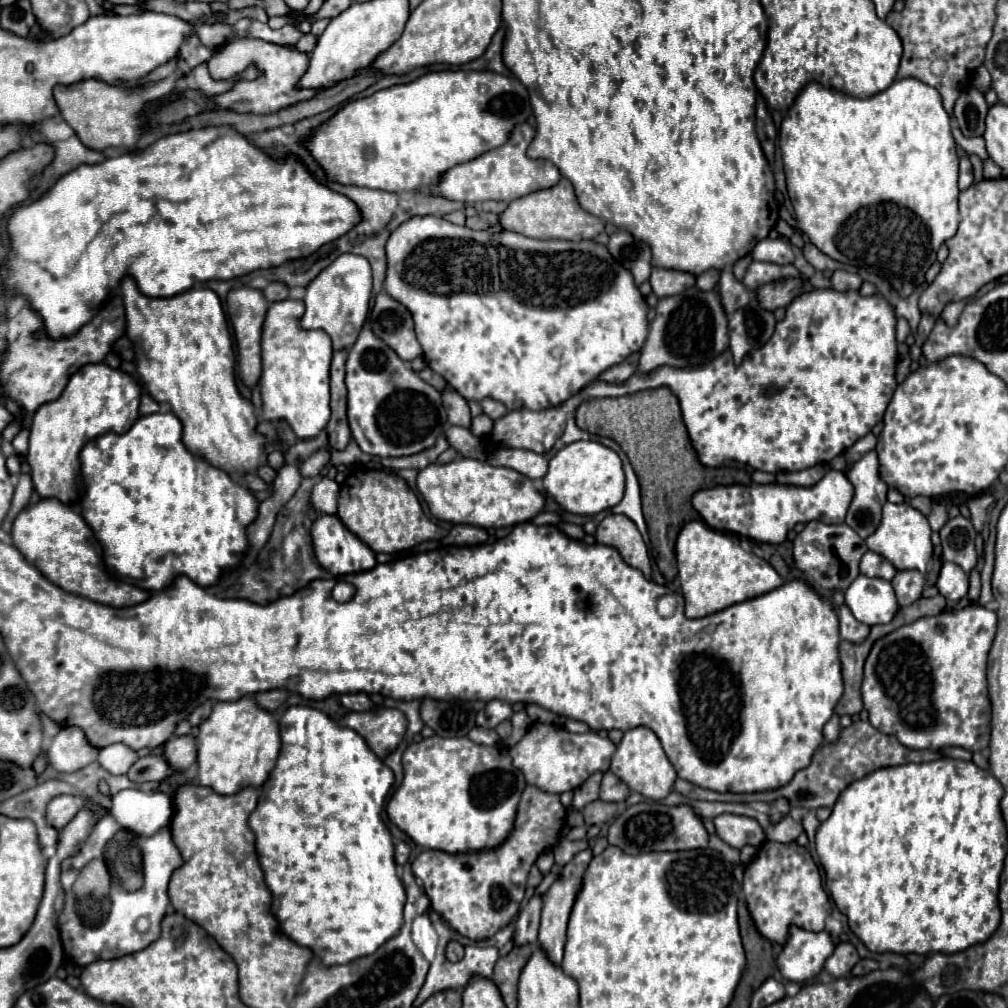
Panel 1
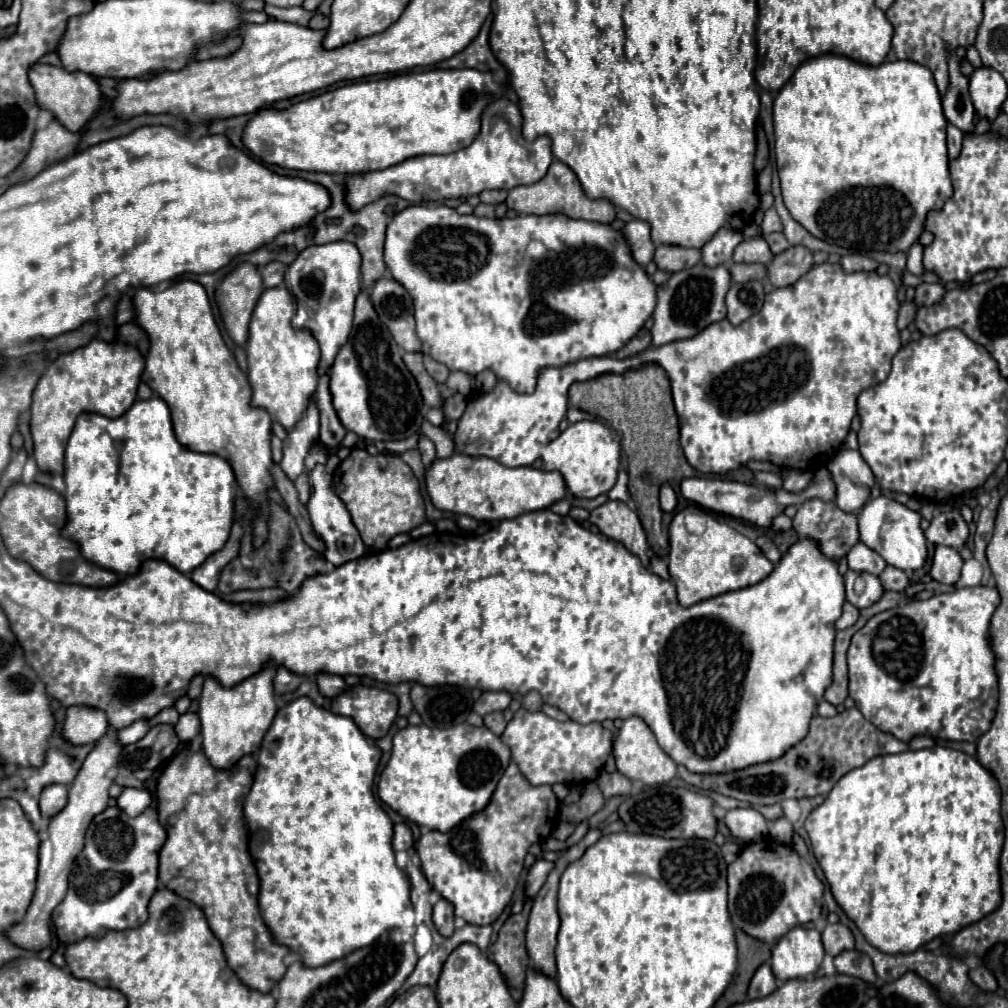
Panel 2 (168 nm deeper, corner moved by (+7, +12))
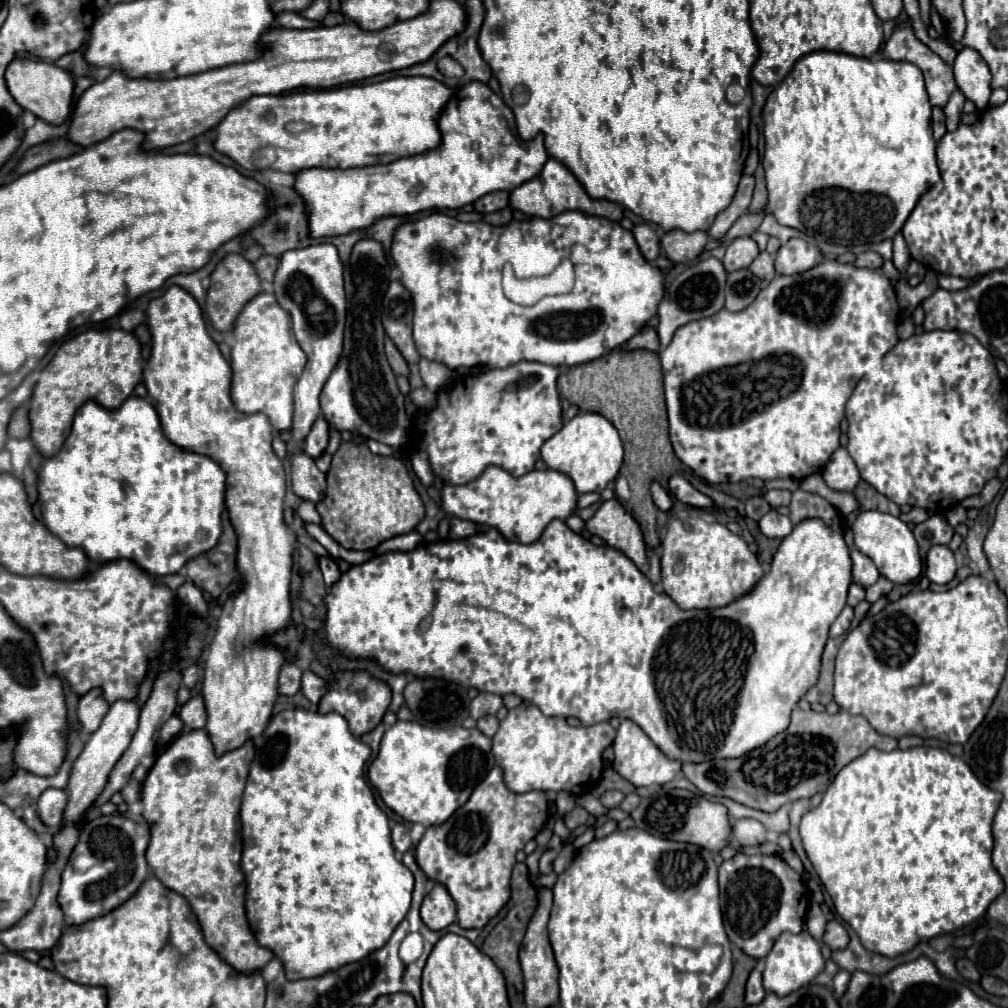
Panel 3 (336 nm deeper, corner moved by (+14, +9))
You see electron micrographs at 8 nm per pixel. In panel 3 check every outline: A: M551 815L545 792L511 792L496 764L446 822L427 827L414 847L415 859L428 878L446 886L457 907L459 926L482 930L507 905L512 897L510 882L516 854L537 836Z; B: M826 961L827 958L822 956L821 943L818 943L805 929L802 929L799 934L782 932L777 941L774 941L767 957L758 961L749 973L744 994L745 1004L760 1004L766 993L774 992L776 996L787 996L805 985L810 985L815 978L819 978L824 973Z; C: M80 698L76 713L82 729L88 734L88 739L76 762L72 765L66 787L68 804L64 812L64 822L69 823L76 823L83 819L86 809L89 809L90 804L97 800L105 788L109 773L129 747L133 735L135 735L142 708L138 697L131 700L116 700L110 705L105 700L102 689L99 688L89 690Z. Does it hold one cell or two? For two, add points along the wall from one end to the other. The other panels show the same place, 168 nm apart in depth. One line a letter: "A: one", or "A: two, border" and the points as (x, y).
A: one
B: two, border (763, 960), (761, 987), (766, 992)
C: two, border (110, 705), (99, 725), (88, 734)

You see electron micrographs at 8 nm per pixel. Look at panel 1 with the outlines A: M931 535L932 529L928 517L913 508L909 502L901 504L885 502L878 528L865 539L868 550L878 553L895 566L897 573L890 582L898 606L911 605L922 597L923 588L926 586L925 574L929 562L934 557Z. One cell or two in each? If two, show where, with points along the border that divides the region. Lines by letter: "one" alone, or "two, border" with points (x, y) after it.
A: two, border (897, 571), (899, 569), (915, 569), (924, 575)

